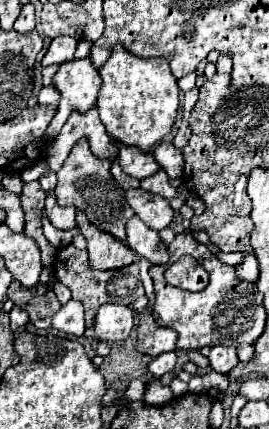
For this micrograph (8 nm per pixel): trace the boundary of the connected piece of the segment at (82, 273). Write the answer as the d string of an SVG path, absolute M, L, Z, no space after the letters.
M70 244L70 246L64 246L62 250L58 250L56 260L54 260L54 270L56 270L56 278L70 288L72 298L74 300L80 300L84 304L84 310L86 310L86 326L88 328L94 326L96 312L98 312L98 308L102 304L112 302L112 304L126 304L126 306L130 306L140 296L144 296L138 262L134 262L134 264L130 264L126 268L100 272L100 270L90 268L90 264L88 264L88 252L86 250L80 250L74 244Z

